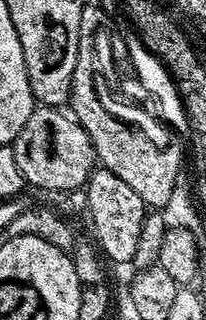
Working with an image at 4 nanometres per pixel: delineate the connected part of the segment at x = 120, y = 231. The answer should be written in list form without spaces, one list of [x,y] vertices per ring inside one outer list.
[[[95,168],[85,184],[86,210],[90,214],[90,222],[94,225],[94,234],[98,237],[97,245],[101,253],[106,254],[114,262],[133,263],[136,256],[136,243],[140,241],[140,228],[144,228],[148,208],[120,176],[112,176],[112,172]]]

